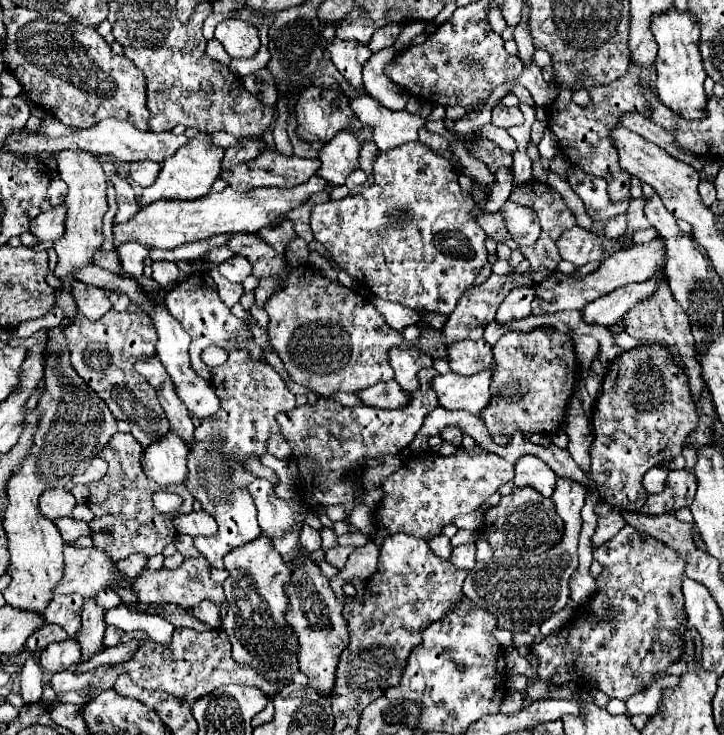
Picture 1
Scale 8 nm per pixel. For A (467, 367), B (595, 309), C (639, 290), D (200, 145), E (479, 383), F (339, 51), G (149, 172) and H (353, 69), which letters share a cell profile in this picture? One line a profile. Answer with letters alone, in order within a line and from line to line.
A
B C
D
E
F H
G

